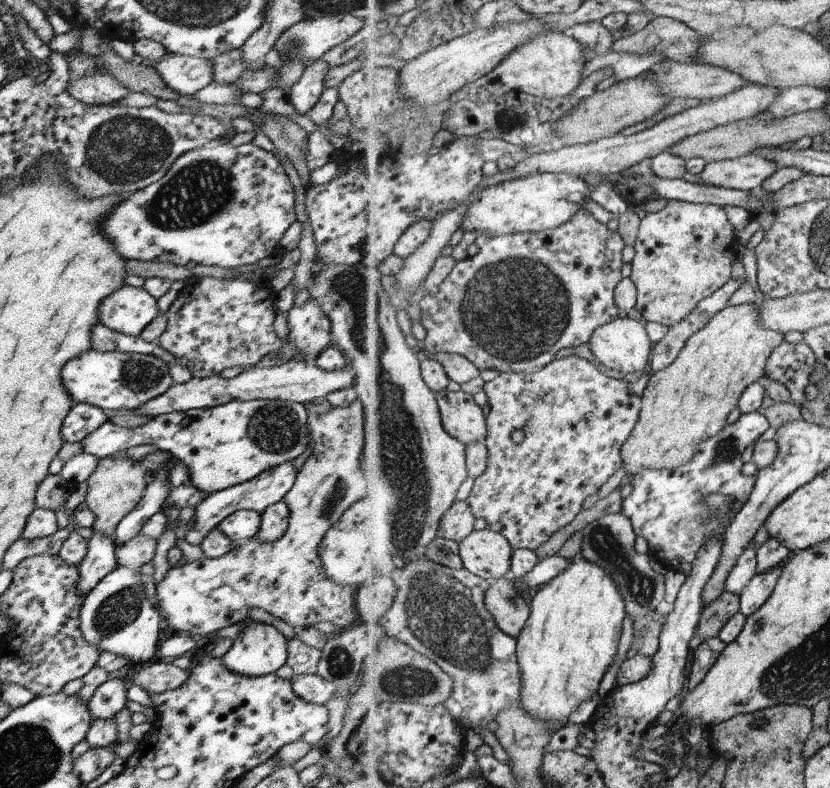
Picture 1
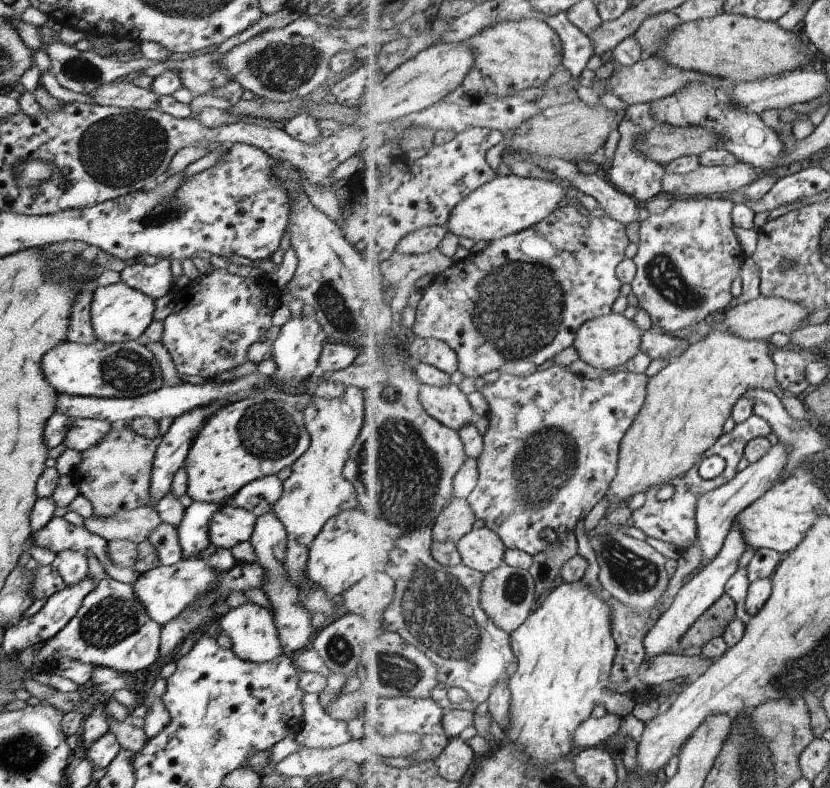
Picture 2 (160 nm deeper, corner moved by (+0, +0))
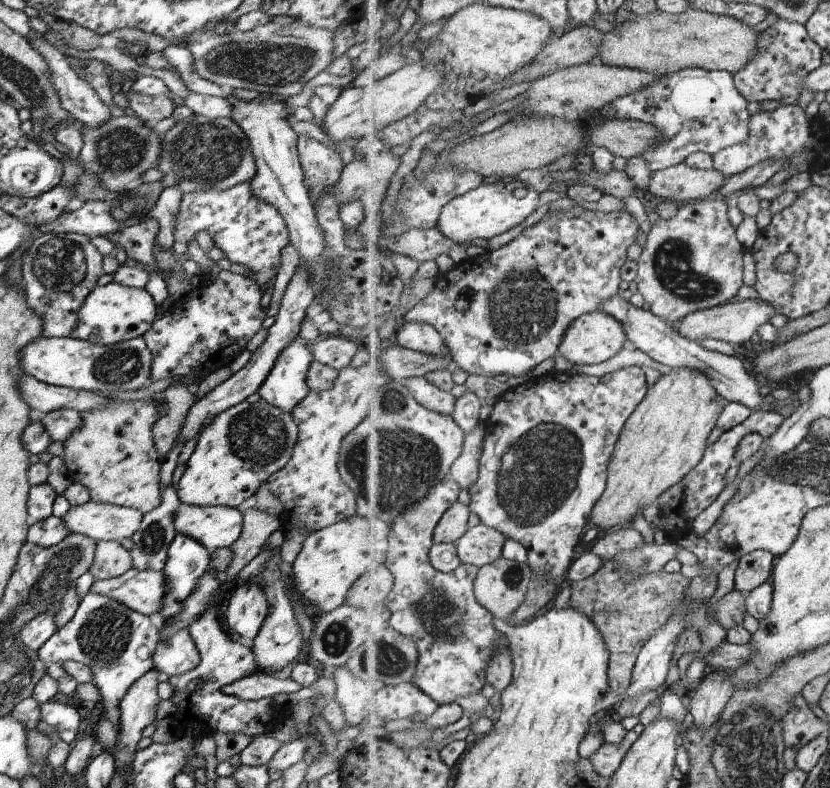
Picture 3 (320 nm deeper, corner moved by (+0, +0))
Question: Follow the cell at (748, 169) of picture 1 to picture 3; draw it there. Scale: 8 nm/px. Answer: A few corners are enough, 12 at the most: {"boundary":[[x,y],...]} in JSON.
{"boundary":[[687,163],[653,173],[653,196],[679,204],[715,194],[725,176]]}

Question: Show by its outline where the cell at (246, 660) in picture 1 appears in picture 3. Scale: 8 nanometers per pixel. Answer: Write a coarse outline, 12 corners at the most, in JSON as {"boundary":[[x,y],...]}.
{"boundary":[[257,582],[235,585],[225,622],[251,640],[268,611]]}

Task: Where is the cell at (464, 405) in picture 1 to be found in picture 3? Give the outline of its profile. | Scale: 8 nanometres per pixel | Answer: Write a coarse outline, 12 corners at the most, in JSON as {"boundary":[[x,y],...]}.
{"boundary":[[427,377],[405,380],[419,404],[451,415],[456,398]]}

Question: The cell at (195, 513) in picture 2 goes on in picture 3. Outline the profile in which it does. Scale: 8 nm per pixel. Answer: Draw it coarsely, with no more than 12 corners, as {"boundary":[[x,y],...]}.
{"boundary":[[175,533],[162,568],[158,626],[182,604],[206,572],[211,552]]}

